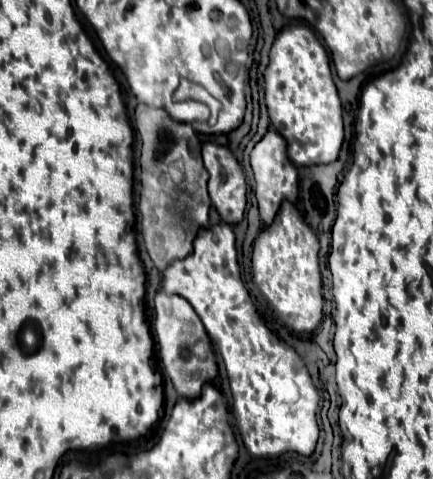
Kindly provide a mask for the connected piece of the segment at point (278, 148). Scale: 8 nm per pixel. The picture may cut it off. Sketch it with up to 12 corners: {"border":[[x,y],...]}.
{"border":[[269,129],[251,169],[261,221],[297,201],[297,167]]}

